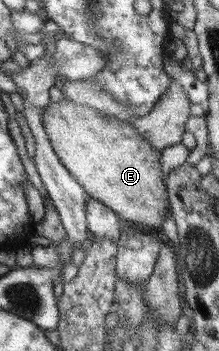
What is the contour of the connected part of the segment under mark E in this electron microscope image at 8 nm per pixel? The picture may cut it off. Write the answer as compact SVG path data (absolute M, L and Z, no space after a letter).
M69 98L50 102L42 120L57 157L91 198L101 200L122 221L147 231L161 227L167 213L167 191L159 163L161 151L136 127Z

